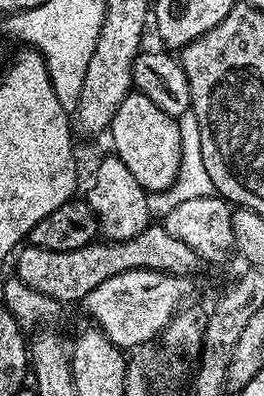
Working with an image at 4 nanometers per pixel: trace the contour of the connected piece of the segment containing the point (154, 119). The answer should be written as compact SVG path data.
M129 92L120 103L119 109L115 111L112 119L108 137L114 140L113 152L122 160L124 167L132 171L132 179L140 183L140 187L145 189L147 194L162 193L178 177L178 172L182 169L182 129L179 122L170 117L167 113L160 111L151 101L143 97L142 94Z

